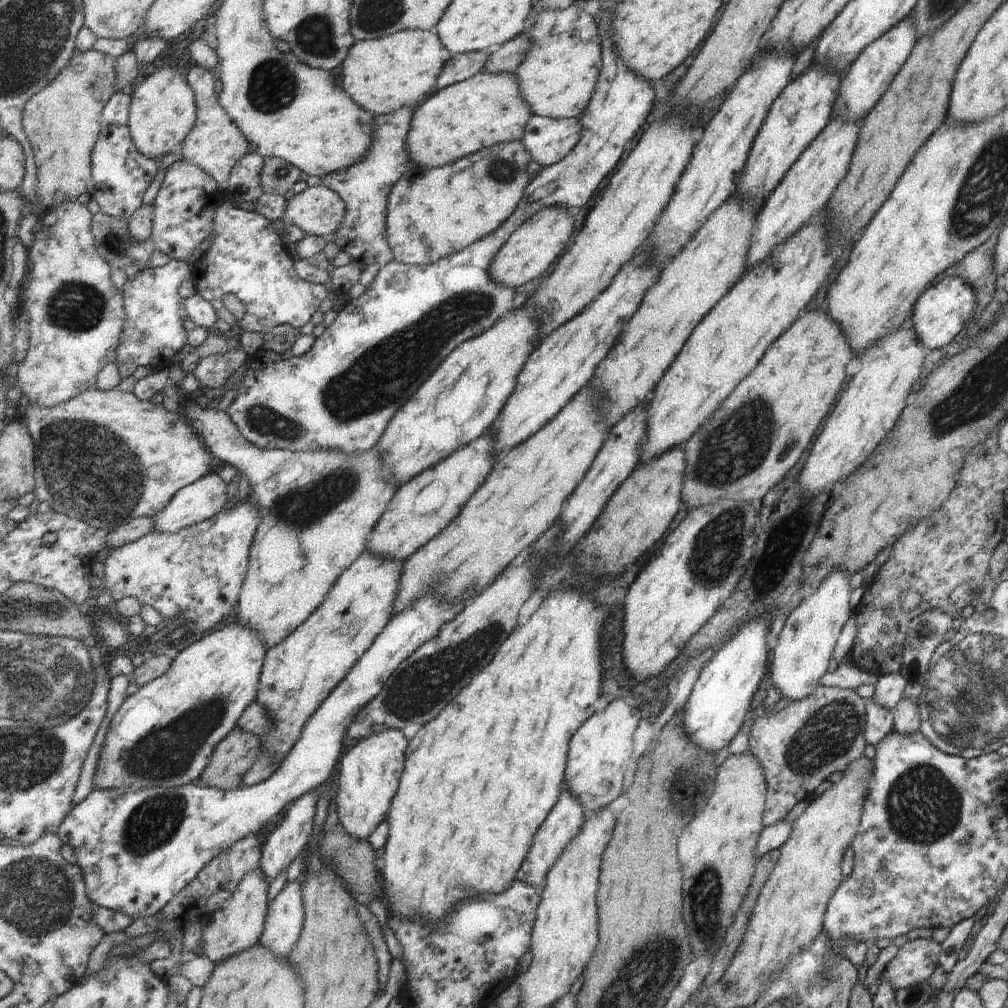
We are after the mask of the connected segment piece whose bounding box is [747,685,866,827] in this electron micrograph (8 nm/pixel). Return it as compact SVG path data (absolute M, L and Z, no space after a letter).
M823 685L817 686L815 690L813 690L813 694L809 694L807 698L802 698L799 702L790 702L786 708L779 710L779 712L771 715L763 715L759 716L759 718L755 718L755 722L751 724L751 730L749 730L749 738L747 738L748 744L748 753L752 754L757 758L757 762L759 762L759 766L761 766L763 772L763 780L765 780L765 788L766 788L766 799L764 800L763 814L761 815L761 826L769 826L771 824L775 824L776 822L781 821L785 818L789 810L793 808L794 804L797 802L801 802L801 800L810 800L810 795L813 794L813 790L817 788L821 782L825 779L830 778L830 774L833 772L843 772L853 760L857 760L857 758L865 758L863 755L863 748L866 745L864 741L864 732L862 728L865 726L865 699L859 698L853 689L842 689L839 687L827 687Z

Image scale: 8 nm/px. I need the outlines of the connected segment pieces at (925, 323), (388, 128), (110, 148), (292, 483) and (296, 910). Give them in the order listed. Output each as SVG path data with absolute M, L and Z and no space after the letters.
M946 276L943 280L926 288L915 301L909 314L908 323L913 328L917 342L921 342L925 352L943 348L966 327L973 316L975 296L971 286L967 286L961 278Z
M407 107L386 115L376 115L377 138L369 150L369 156L349 170L329 174L327 178L321 179L321 184L337 191L348 207L341 228L331 239L351 256L350 264L355 264L361 271L371 264L384 267L395 258L387 242L388 198L395 184L413 164L406 147L406 138L411 130L415 110Z
M103 125L92 154L92 173L96 179L96 188L91 193L91 198L96 200L105 214L130 219L144 205L143 196L155 180L158 170L158 161L147 158L137 150L128 125Z
M197 398L194 399L188 406L179 408L179 412L184 416L188 423L196 430L197 434L203 436L205 444L210 448L213 455L227 464L231 464L236 470L245 474L248 478L248 482L254 491L253 498L256 504L261 510L261 514L264 515L261 518L260 529L257 530L257 536L253 541L251 562L249 563L248 577L245 579L243 588L241 589L240 604L237 608L238 621L241 624L245 624L256 630L264 638L265 648L271 650L275 646L279 646L279 642L283 642L285 638L289 638L301 624L305 624L313 612L320 608L324 604L325 598L332 592L333 586L340 580L341 575L353 566L361 554L368 550L369 538L372 536L372 532L377 526L377 523L384 516L386 510L389 508L393 497L400 489L399 484L395 480L387 480L385 478L385 462L383 462L383 456L379 450L371 449L367 452L361 452L361 454L345 454L341 450L319 450L319 452L299 452L292 450L261 450L257 446L253 446L252 442L249 442L239 427L233 422L232 418L229 418L229 414L226 411L219 409L204 407L204 401Z
M302 880L285 885L281 894L270 904L261 946L269 948L275 956L285 958L301 936L305 922L305 902Z

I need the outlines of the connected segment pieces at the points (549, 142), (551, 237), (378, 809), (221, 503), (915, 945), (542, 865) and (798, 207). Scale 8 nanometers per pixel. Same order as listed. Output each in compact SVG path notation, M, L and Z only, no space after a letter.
M535 115L535 118L528 124L525 129L525 136L522 142L525 148L529 150L529 154L533 156L533 161L540 165L540 168L556 165L561 162L581 140L581 134L584 133L583 124L580 118L559 119Z
M547 206L524 222L493 260L493 282L517 288L539 278L559 258L559 254L565 250L567 242L571 240L575 230L573 226L575 212L576 210L565 208L565 206Z
M383 730L381 734L371 734L369 738L362 738L350 743L341 757L341 782L335 798L336 812L341 830L357 840L367 839L369 835L387 818L392 808L393 797L400 789L400 778L405 770L405 760L410 740L401 730Z
M208 474L177 493L173 502L160 512L153 533L177 534L179 530L205 522L229 506L228 483L219 474Z
M933 939L906 941L897 947L895 956L882 968L878 980L885 980L893 992L925 982L938 966L939 947Z
M563 788L556 808L552 810L548 820L537 831L536 837L533 839L532 849L529 851L524 865L521 866L518 879L523 884L529 884L541 892L545 890L549 871L561 860L561 856L569 848L569 842L573 842L573 838L577 838L577 834L581 834L581 830L584 829L585 820L583 818L585 818L585 806L577 798L573 798L573 794L569 790Z
M841 118L829 119L827 126L813 138L811 144L793 162L791 168L785 172L781 182L777 184L775 190L766 198L764 205L758 210L756 226L752 230L751 248L748 250L747 268L757 266L763 262L779 240L789 238L791 234L797 232L805 220L809 220L817 210L825 206L829 200L831 192L835 190L837 182L847 174L847 164L857 140L857 130L859 123L843 122Z

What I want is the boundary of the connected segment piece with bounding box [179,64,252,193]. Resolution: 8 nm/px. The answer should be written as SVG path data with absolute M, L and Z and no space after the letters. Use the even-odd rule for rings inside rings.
M195 64L188 70L186 78L196 94L198 119L192 132L185 138L179 149L182 151L183 160L209 172L217 180L220 190L226 193L229 188L231 171L243 156L252 152L252 144L245 138L240 127L233 122L229 112L221 106L220 96L215 94L213 72Z

